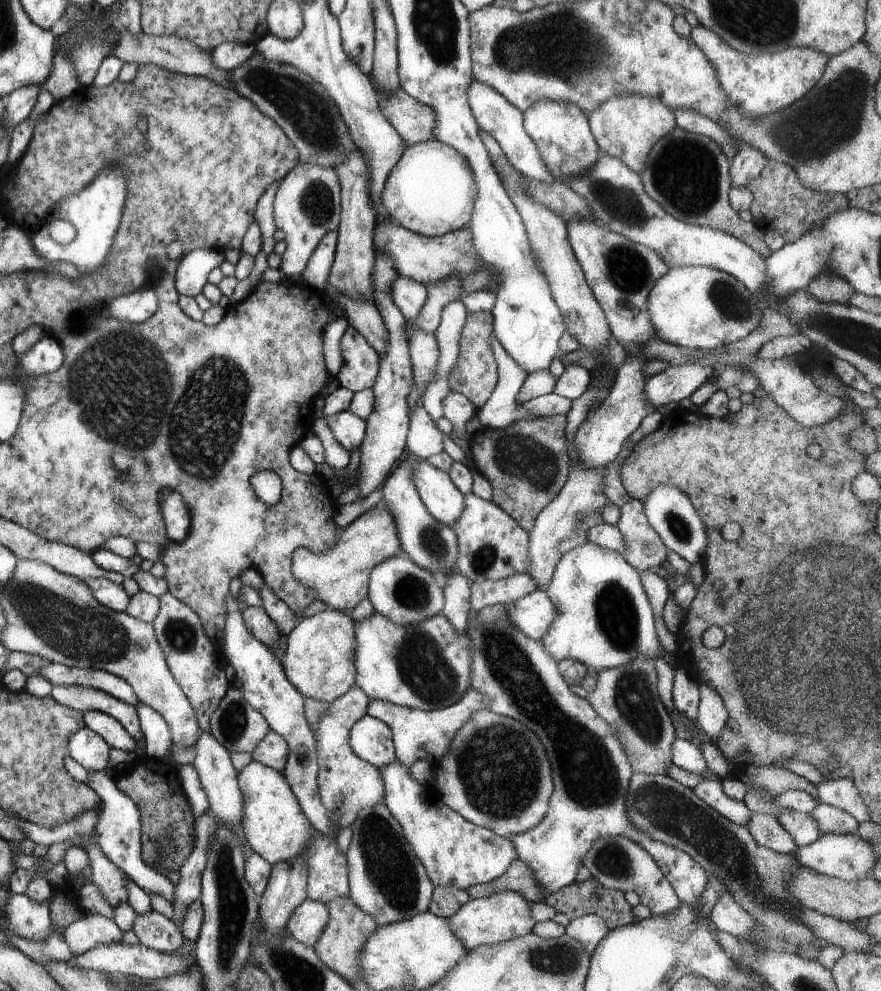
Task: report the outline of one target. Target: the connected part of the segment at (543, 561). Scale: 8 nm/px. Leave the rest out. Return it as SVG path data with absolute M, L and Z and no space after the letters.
M571 458L568 476L561 491L553 498L534 519L534 524L527 532L528 544L526 554L526 574L537 585L537 590L544 590L552 578L553 570L559 558L570 549L585 543L587 528L601 523L597 508L609 503L601 493L599 485L603 467L599 469L585 469L578 461Z

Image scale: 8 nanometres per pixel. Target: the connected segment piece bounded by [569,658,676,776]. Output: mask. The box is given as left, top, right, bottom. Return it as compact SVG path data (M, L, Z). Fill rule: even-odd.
M639 658L635 661L632 660L630 664L615 669L599 671L596 676L595 687L591 691L585 691L580 685L570 686L569 691L589 702L597 717L610 726L611 733L621 746L622 752L626 754L626 762L633 773L666 776L666 771L672 764L671 744L676 737L674 736L672 720L656 694L656 677L652 660Z

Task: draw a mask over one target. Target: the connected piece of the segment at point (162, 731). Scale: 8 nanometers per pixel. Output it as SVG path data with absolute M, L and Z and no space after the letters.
M140 701L134 706L139 729L142 733L145 757L167 762L167 750L170 748L170 737L163 718Z

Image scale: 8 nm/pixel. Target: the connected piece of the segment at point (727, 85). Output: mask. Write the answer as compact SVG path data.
M700 25L690 30L689 38L713 68L726 104L736 107L742 118L751 124L760 117L785 109L807 94L821 79L828 62L825 54L802 47L787 47L777 53L745 55L736 52L722 42L717 34Z

